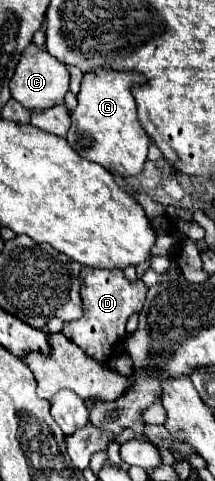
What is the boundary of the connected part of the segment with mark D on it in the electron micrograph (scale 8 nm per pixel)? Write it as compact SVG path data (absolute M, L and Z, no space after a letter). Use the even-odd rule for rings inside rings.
M87 269L79 273L81 279L81 299L83 299L83 317L71 323L65 323L63 335L71 339L87 357L105 363L113 355L113 345L119 339L125 339L125 323L133 313L139 313L145 301L147 287L141 279L129 281L121 269Z

